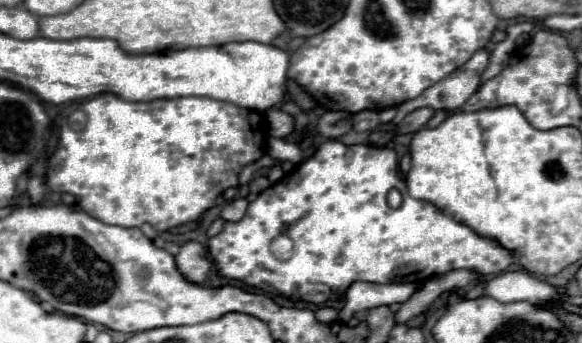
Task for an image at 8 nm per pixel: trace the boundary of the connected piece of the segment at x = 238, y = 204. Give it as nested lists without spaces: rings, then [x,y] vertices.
[[[233,199],[233,201],[229,201],[223,207],[223,211],[221,211],[221,219],[225,219],[225,221],[239,221],[245,215],[247,205],[249,205],[247,199]]]

